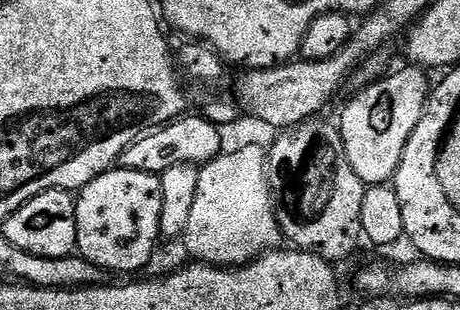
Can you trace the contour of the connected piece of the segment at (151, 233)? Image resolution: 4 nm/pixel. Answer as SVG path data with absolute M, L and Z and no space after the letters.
M113 167L108 172L98 175L98 179L94 179L85 189L79 190L76 197L76 247L79 256L87 259L90 263L94 263L103 269L111 269L113 274L132 273L128 275L136 275L140 268L151 259L156 253L156 244L162 241L160 236L160 224L162 223L162 183L159 176L155 173L143 173L137 169L122 169Z

